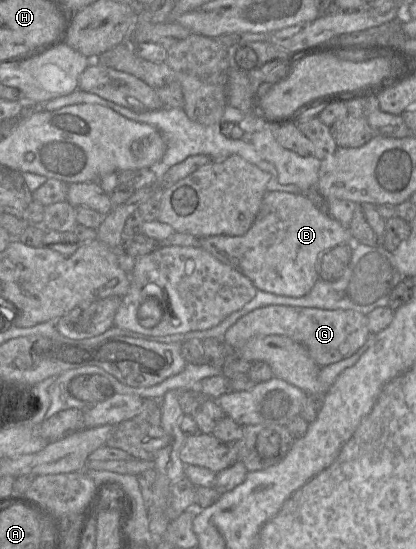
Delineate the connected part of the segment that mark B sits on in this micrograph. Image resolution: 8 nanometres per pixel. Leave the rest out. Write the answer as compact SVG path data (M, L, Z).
M267 191L246 234L207 237L201 247L249 278L257 290L301 297L308 294L319 279L319 257L335 246L348 243L353 243L348 226L322 212L303 193Z

